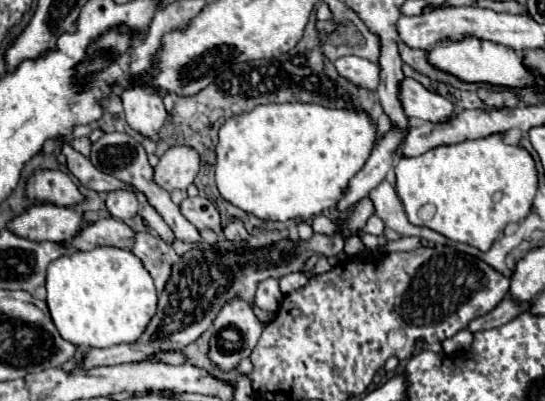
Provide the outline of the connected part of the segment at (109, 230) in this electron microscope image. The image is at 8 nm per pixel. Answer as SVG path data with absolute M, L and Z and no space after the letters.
M109 217L109 219L99 219L95 223L89 223L79 233L75 233L69 243L63 245L77 251L89 251L99 245L131 249L131 233L135 233L131 227Z

